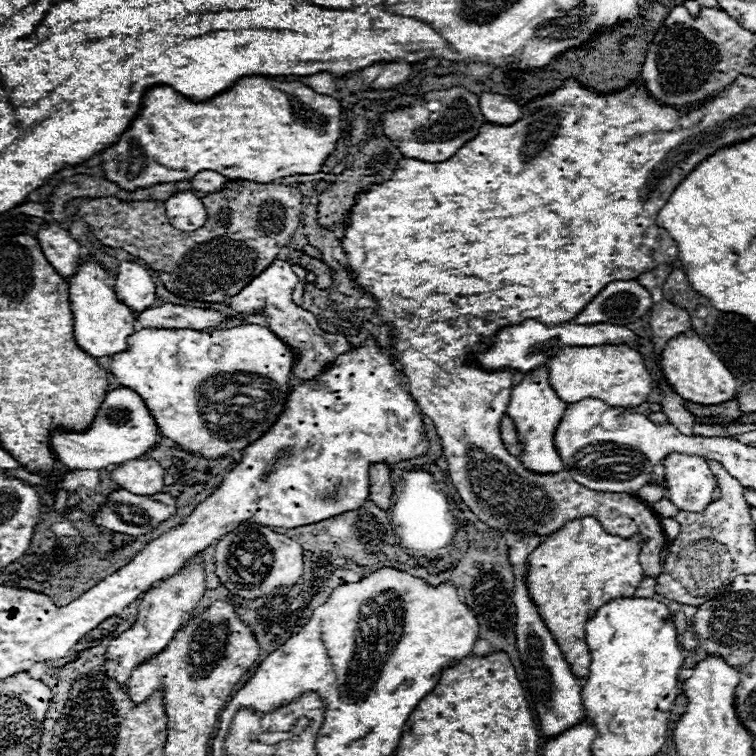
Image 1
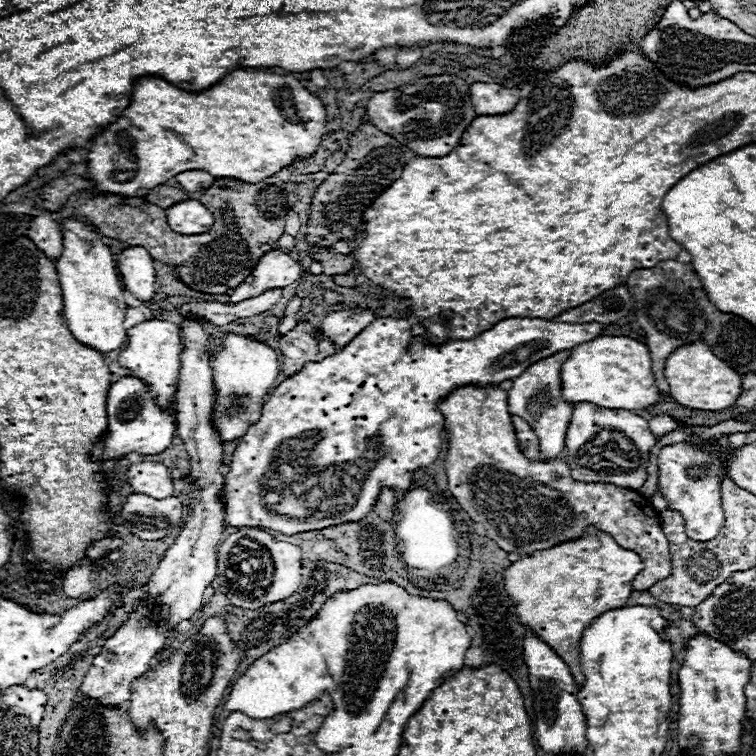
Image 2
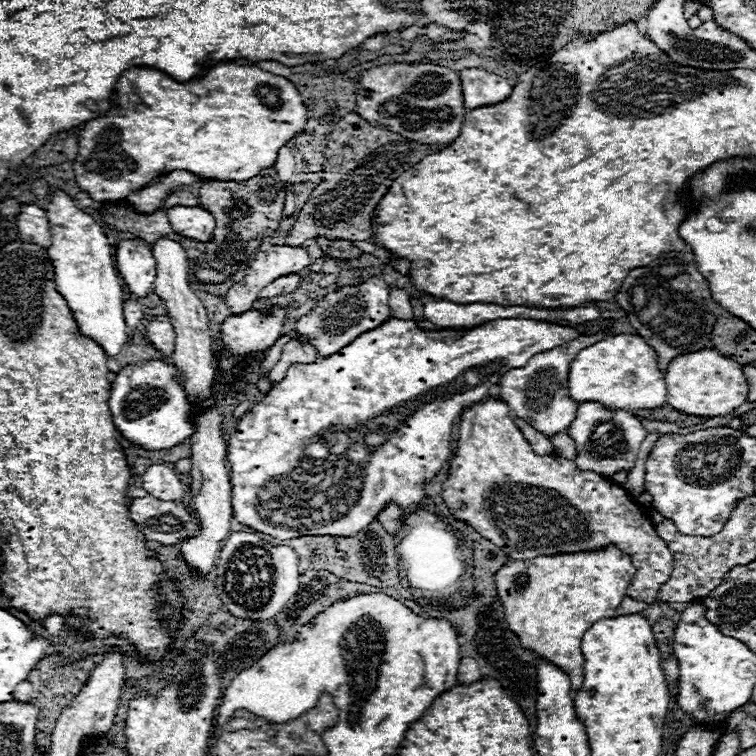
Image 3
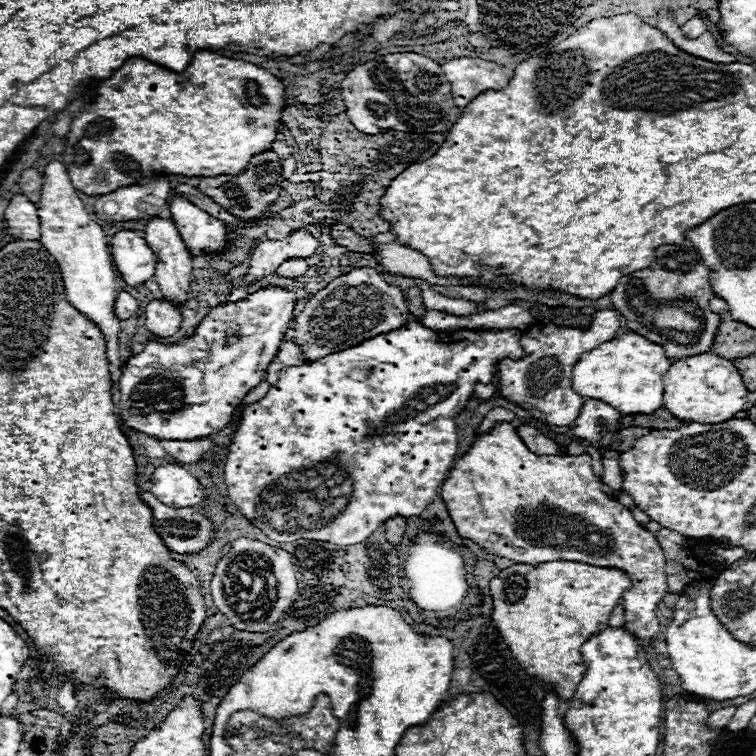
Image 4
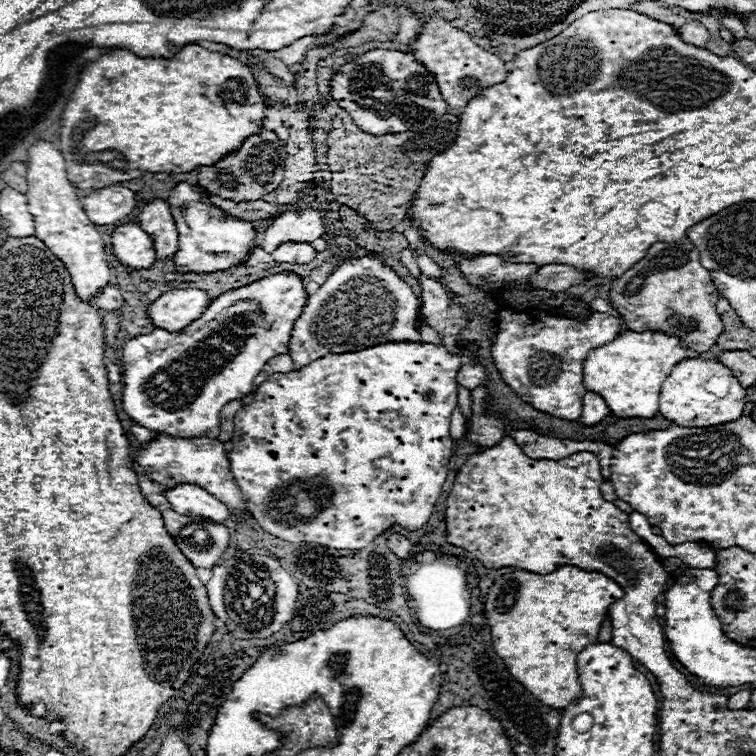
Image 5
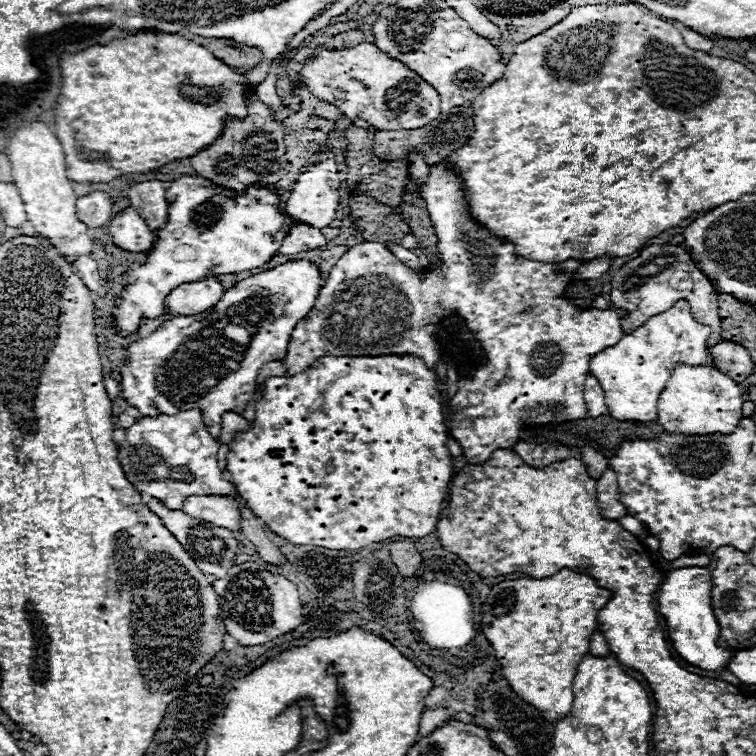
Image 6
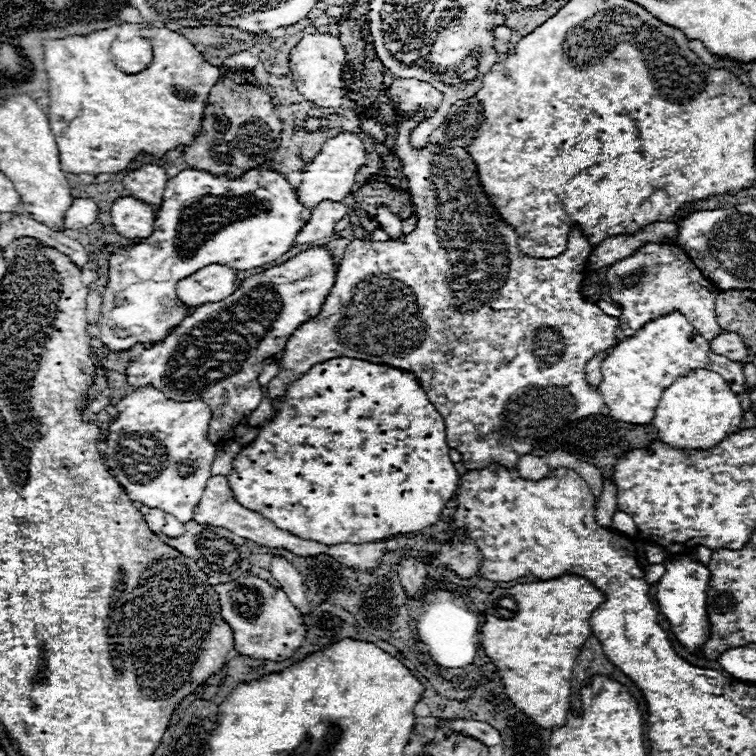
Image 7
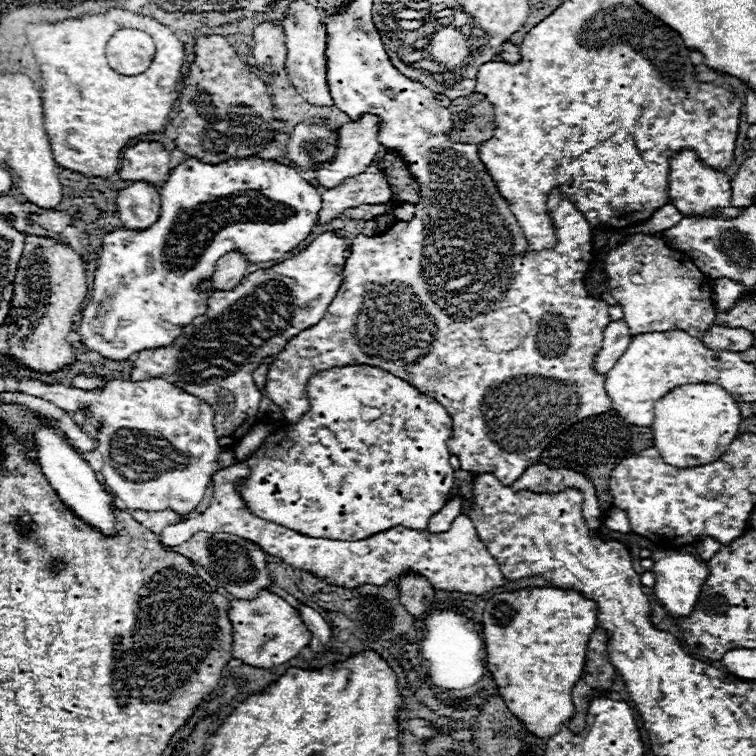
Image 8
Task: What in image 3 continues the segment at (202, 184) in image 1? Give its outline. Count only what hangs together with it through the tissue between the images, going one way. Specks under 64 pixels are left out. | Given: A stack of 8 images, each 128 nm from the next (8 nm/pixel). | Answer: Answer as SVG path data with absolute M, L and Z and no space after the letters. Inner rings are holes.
M176 170L176 172L170 172L166 176L160 178L162 182L156 182L156 184L148 184L144 186L142 190L136 190L132 194L126 196L126 202L138 212L138 214L154 214L158 210L162 210L162 204L164 204L164 198L168 198L168 194L180 186L180 184L192 184L194 180L200 180L196 178L194 174L190 172L184 172L184 170Z

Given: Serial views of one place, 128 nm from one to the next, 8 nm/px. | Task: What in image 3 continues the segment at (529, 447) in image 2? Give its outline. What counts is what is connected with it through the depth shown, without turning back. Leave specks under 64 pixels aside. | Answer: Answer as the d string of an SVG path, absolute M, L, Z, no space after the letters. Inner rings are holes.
M514 418L514 422L516 422L516 426L520 428L520 432L524 434L524 438L528 440L528 444L532 446L532 450L536 454L540 454L540 456L554 454L554 446L552 446L552 442L544 434L540 434L536 428L532 428L528 422L524 422L520 418Z

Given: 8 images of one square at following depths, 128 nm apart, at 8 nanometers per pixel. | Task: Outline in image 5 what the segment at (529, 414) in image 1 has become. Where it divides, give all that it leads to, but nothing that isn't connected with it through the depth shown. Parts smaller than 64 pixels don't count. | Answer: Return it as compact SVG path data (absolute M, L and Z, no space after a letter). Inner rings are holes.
M504 306L496 314L494 338L492 338L492 360L504 384L532 404L536 410L552 414L562 420L576 420L582 414L584 370L582 364L592 348L612 342L620 330L620 318L610 312L590 314L588 320L578 322L572 318L560 318L542 310L518 314L518 308Z

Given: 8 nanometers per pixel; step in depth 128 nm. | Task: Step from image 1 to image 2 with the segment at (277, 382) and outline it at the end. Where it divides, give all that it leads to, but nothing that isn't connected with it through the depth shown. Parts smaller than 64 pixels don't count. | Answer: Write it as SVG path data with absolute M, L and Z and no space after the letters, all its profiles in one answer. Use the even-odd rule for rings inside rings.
M146 320L128 330L128 344L120 352L118 362L126 366L134 376L142 378L150 386L152 398L158 400L160 406L168 406L174 400L178 386L178 370L180 370L180 328L168 320ZM226 334L224 344L212 356L212 370L216 386L214 426L218 428L220 438L224 442L230 442L244 436L248 424L260 418L260 410L266 400L268 388L280 374L280 362L276 352L268 344L256 342L240 334Z

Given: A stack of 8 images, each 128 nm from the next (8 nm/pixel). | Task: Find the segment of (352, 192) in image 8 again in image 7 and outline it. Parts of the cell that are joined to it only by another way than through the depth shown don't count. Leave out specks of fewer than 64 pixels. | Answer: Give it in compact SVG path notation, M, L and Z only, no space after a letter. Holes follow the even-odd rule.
M320 202L320 206L316 206L316 210L312 212L308 224L296 236L296 244L306 244L332 236L336 222L342 220L346 210L348 208L342 202ZM380 206L380 208L378 208L376 220L378 220L380 226L388 232L390 238L402 238L402 236L404 236L404 234L402 234L402 220L400 220L396 214L392 214L386 206Z

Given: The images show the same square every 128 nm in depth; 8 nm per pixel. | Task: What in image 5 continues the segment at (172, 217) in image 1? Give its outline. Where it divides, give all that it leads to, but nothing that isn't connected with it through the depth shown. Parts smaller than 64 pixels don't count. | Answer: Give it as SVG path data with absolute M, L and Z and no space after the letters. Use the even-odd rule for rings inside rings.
M180 182L170 190L168 204L172 216L176 218L176 228L180 234L180 250L172 258L172 264L180 268L176 272L202 274L202 272L232 270L238 268L254 250L254 238L256 238L254 222L244 222L232 216L224 216L220 208L208 202L204 188L192 186L188 182Z

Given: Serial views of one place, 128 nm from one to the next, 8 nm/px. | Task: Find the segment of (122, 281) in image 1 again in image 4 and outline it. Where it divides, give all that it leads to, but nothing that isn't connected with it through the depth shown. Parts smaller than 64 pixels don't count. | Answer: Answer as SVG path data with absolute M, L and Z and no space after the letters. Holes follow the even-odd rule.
M122 230L114 234L110 240L110 250L116 270L126 284L138 286L154 276L156 256L148 242L140 238L134 230Z

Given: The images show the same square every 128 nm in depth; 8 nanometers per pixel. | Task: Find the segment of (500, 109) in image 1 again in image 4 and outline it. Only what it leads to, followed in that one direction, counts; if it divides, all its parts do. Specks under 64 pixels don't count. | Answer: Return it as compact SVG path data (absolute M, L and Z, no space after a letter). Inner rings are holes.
M450 58L440 62L450 86L456 106L464 108L472 98L482 94L488 88L504 88L510 78L502 72L496 62L482 58Z

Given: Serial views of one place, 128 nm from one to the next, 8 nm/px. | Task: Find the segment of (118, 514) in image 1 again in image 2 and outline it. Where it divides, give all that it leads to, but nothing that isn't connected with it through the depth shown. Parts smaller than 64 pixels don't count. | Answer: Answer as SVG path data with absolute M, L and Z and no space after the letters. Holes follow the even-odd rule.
M130 494L122 506L122 514L132 534L142 540L158 540L176 528L176 524L184 526L182 502L176 496L156 500L146 494Z

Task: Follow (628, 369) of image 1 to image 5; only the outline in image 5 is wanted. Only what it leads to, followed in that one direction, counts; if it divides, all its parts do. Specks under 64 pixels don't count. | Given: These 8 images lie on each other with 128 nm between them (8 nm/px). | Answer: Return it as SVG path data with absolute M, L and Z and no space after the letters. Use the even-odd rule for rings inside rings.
M622 332L608 346L588 352L584 360L584 386L600 394L614 416L618 418L654 418L658 414L658 394L662 382L668 378L672 366L680 360L696 358L690 348L680 346L680 336L664 332Z

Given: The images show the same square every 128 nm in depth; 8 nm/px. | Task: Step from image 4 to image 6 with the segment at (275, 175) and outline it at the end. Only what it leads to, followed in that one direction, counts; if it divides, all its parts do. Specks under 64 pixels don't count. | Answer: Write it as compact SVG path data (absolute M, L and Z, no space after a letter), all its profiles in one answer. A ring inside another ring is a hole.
M248 88L248 116L242 120L226 118L224 126L226 128L222 130L220 138L212 142L212 146L206 146L190 158L190 164L196 174L212 180L218 186L244 192L252 182L262 182L266 174L278 172L280 160L286 152L284 128L278 120L272 118L270 108L258 100L254 88Z

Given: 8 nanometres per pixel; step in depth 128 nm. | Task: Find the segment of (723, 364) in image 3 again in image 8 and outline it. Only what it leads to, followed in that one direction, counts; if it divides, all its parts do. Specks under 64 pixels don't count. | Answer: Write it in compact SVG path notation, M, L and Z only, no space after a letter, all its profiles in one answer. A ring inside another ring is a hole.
M684 384L656 402L654 412L654 448L660 450L664 462L676 468L704 466L724 454L738 436L740 408L734 398L716 384Z

